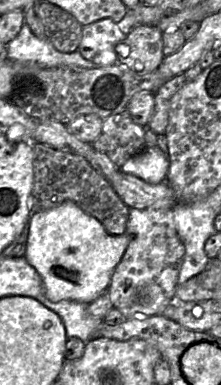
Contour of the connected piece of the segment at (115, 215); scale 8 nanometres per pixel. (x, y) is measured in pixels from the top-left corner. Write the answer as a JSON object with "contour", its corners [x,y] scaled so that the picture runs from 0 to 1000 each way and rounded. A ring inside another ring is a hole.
{"contour":[[[167,371],[149,379],[145,436],[136,551],[231,543],[317,519],[371,548],[434,566],[493,608],[543,610],[566,603],[584,538],[538,514],[475,460],[380,408],[204,371]]]}

